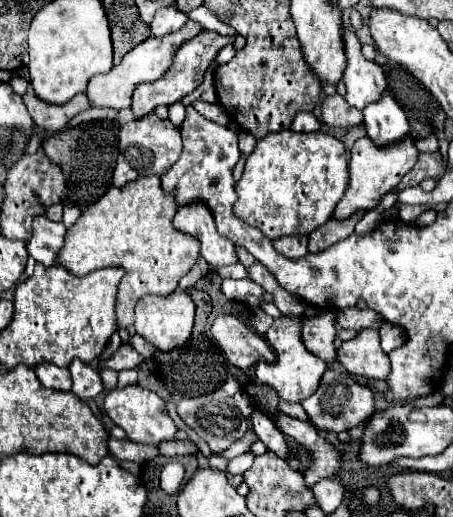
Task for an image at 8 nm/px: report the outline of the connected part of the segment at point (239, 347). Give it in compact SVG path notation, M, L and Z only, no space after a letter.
M220 314L212 324L208 337L236 368L250 368L256 362L274 360L274 352L264 337L246 328L238 318Z

